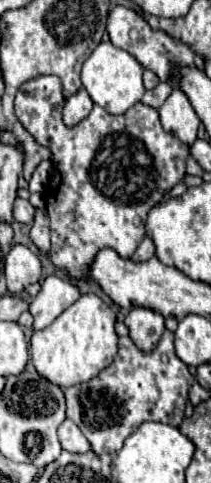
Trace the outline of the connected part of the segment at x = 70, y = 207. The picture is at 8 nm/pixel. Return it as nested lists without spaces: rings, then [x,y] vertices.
[[[40,75],[20,87],[16,95],[16,117],[30,131],[38,145],[50,149],[50,161],[54,165],[54,175],[50,181],[52,189],[46,195],[52,231],[52,263],[56,267],[64,267],[72,277],[86,277],[86,265],[102,247],[112,247],[118,255],[130,257],[146,235],[144,225],[148,211],[160,203],[164,195],[184,177],[190,147],[166,133],[160,125],[158,111],[144,103],[136,103],[124,115],[112,115],[100,105],[94,105],[92,113],[78,125],[64,125],[62,83],[56,75]]]

